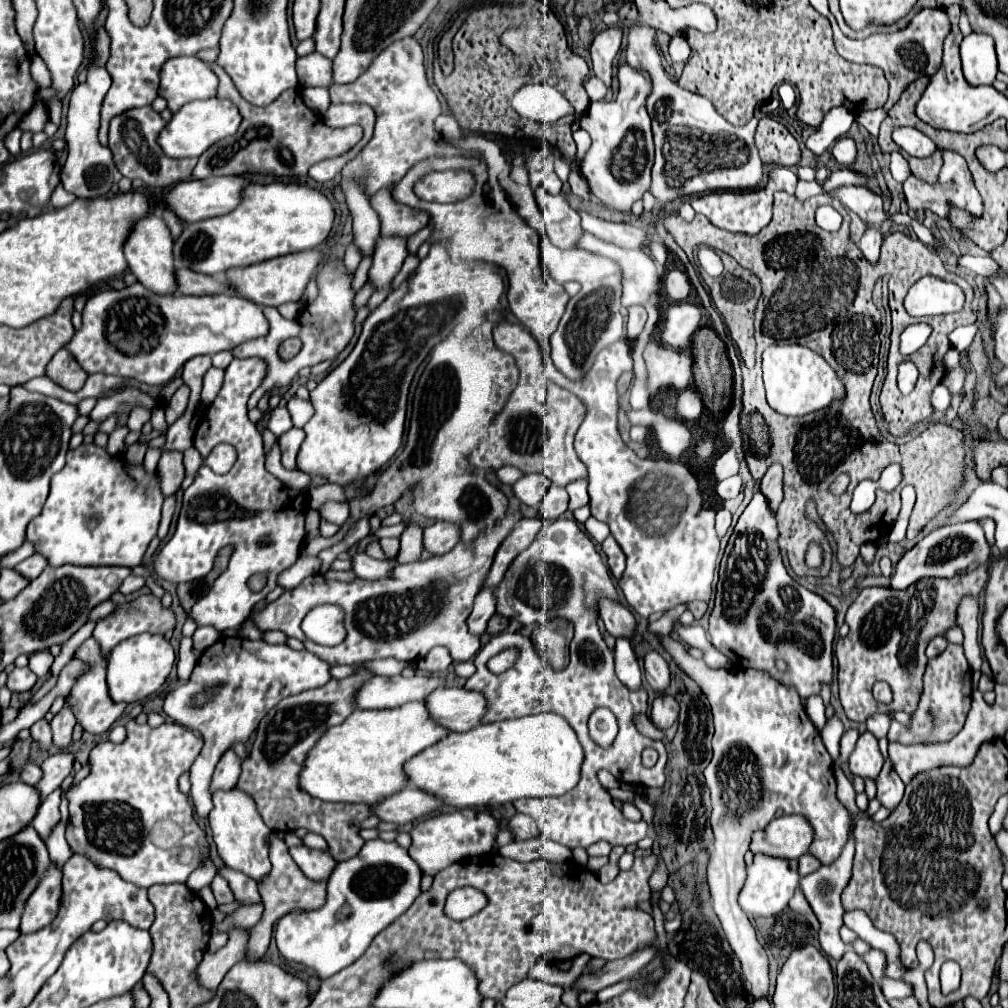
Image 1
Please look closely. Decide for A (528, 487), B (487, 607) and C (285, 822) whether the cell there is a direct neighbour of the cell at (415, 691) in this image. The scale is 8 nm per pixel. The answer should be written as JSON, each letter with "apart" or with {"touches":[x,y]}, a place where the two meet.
{"A":"apart","B":"apart","C":{"touches":[356,689]}}

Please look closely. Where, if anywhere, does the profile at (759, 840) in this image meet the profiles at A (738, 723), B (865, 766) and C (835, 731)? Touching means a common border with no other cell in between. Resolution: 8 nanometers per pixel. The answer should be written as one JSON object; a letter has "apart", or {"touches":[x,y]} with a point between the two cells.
{"A":{"touches":[807,821]},"B":"apart","C":"apart"}

